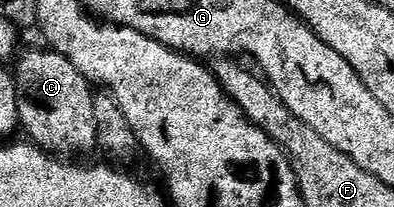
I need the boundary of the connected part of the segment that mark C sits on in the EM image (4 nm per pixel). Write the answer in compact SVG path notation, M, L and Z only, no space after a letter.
M48 47L29 49L16 58L17 120L32 144L57 155L89 153L97 149L95 92L75 63Z

